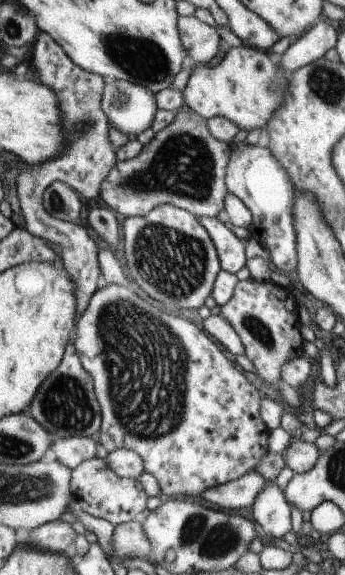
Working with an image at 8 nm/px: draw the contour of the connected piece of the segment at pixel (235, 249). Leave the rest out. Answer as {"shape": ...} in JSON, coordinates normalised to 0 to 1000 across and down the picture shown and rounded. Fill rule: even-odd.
{"shape":[[[565,376],[565,383],[594,397],[600,410],[612,414],[641,468],[664,477],[681,477],[707,464],[716,445],[707,440],[704,417],[684,414],[635,377]]]}

